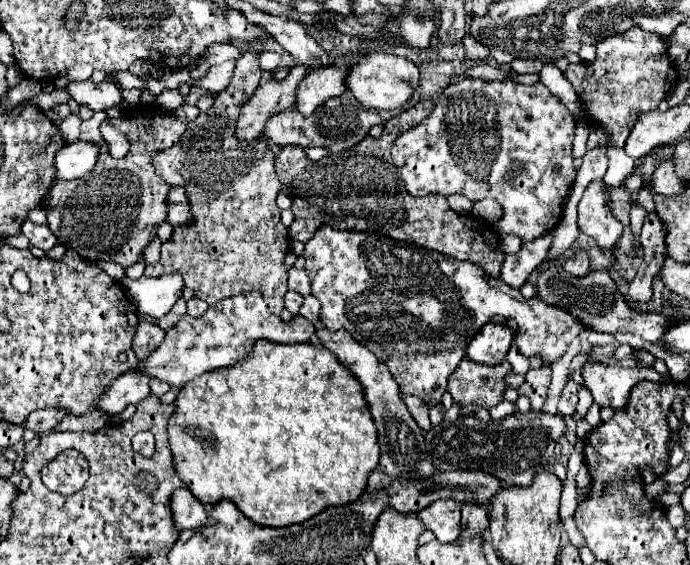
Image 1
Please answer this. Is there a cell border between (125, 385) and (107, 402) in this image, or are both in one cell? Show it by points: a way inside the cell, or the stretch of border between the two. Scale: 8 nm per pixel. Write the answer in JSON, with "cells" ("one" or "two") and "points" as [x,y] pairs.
{"cells":"one","points":[[115,395]]}

